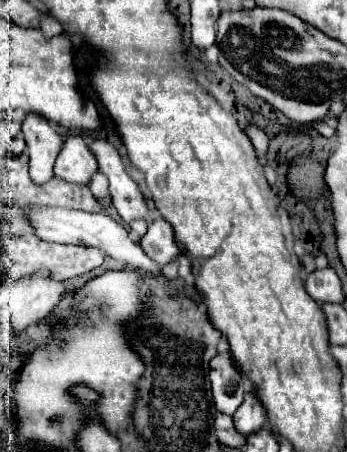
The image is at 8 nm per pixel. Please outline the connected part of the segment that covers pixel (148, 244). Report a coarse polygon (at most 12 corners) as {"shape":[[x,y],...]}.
{"shape":[[162,217],[140,246],[158,266],[182,256],[172,226]]}

